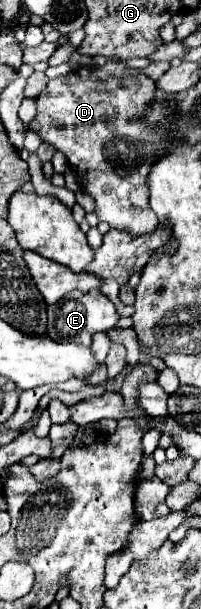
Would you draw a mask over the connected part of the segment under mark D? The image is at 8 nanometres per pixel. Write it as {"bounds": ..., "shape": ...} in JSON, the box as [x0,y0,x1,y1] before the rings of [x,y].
{"bounds":[28,58,158,236],"shape":[[[108,58],[102,68],[78,68],[66,76],[54,78],[36,98],[38,112],[36,118],[28,124],[30,130],[36,130],[40,138],[52,144],[56,150],[64,152],[70,166],[78,172],[82,184],[96,200],[94,214],[98,220],[108,222],[114,230],[126,230],[132,236],[142,236],[154,232],[158,218],[150,212],[148,192],[146,192],[146,172],[150,170],[152,156],[158,152],[158,136],[142,128],[142,108],[154,100],[154,82],[144,74],[144,70],[130,68],[118,58]]]}

